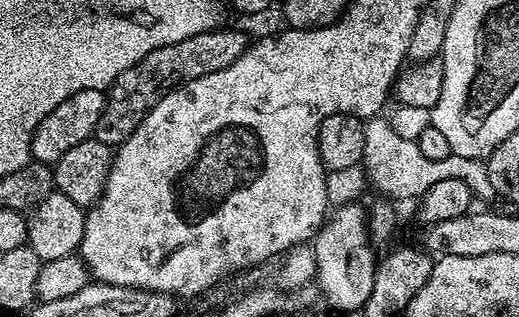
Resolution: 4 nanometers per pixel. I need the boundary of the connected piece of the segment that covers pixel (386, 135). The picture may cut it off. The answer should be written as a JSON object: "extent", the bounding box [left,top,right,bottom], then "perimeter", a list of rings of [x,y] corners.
{"extent":[362,117,496,200],"perimeter":[[[383,117],[370,118],[365,124],[365,148],[363,150],[362,168],[370,186],[379,191],[388,191],[392,200],[412,199],[418,200],[437,181],[460,179],[469,185],[472,196],[476,200],[496,198],[493,185],[489,181],[487,164],[482,159],[470,159],[460,155],[445,157],[445,161],[429,161],[425,153],[421,153],[418,142],[399,131],[394,131]]]}

